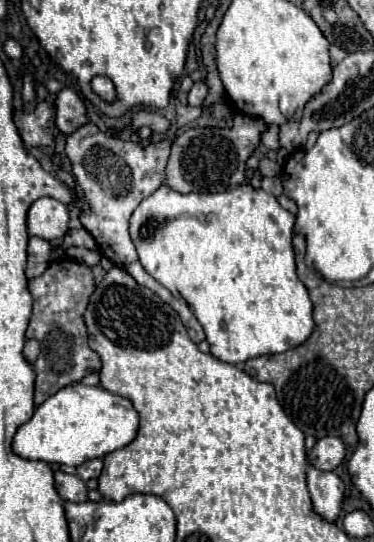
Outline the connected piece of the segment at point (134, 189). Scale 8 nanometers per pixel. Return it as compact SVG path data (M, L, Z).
M87 123L67 137L65 151L71 161L71 171L77 179L77 185L85 193L83 195L85 207L81 209L81 215L79 215L81 225L97 241L99 253L105 259L109 259L115 267L121 267L127 273L131 273L131 277L139 285L149 287L155 295L161 297L161 301L169 303L179 313L191 341L201 343L205 339L205 333L203 333L199 321L195 319L193 311L189 309L189 305L183 299L177 301L161 283L151 279L151 275L141 267L135 245L129 235L131 213L137 209L137 205L143 199L147 199L153 191L157 191L165 181L165 165L169 159L169 147L171 147L169 139L161 139L157 143L151 141L145 147L139 143L133 143L133 141L121 141L121 139L117 139L117 143L109 143L109 137L103 131L99 131L97 125Z

